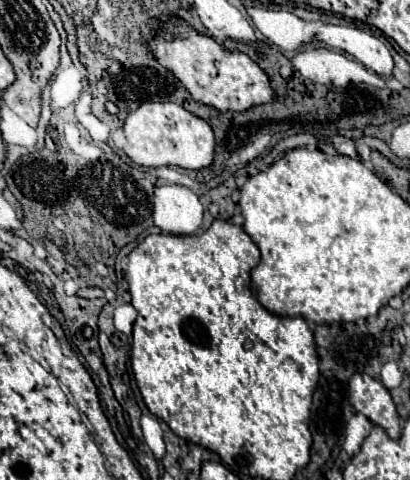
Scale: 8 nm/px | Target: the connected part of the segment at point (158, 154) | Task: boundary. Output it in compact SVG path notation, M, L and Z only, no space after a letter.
M144 103L126 117L122 131L126 135L122 151L142 167L176 165L182 169L202 169L214 159L214 133L210 125L176 103Z

